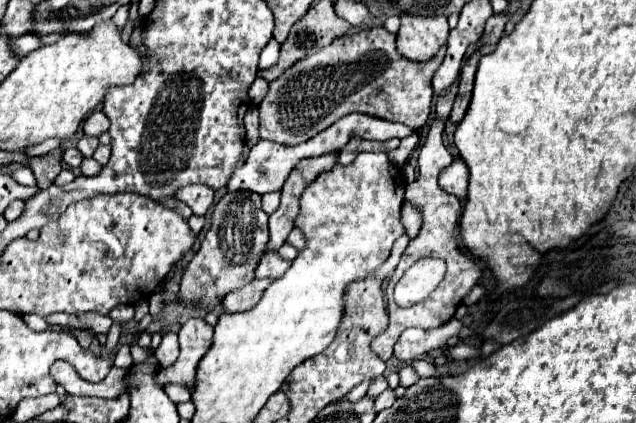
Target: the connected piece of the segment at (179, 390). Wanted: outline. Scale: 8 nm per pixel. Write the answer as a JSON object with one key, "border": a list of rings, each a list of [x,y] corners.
{"border":[[[168,385],[166,389],[166,395],[170,397],[172,403],[184,403],[184,401],[190,401],[190,389],[188,387],[180,387],[180,385]]]}

